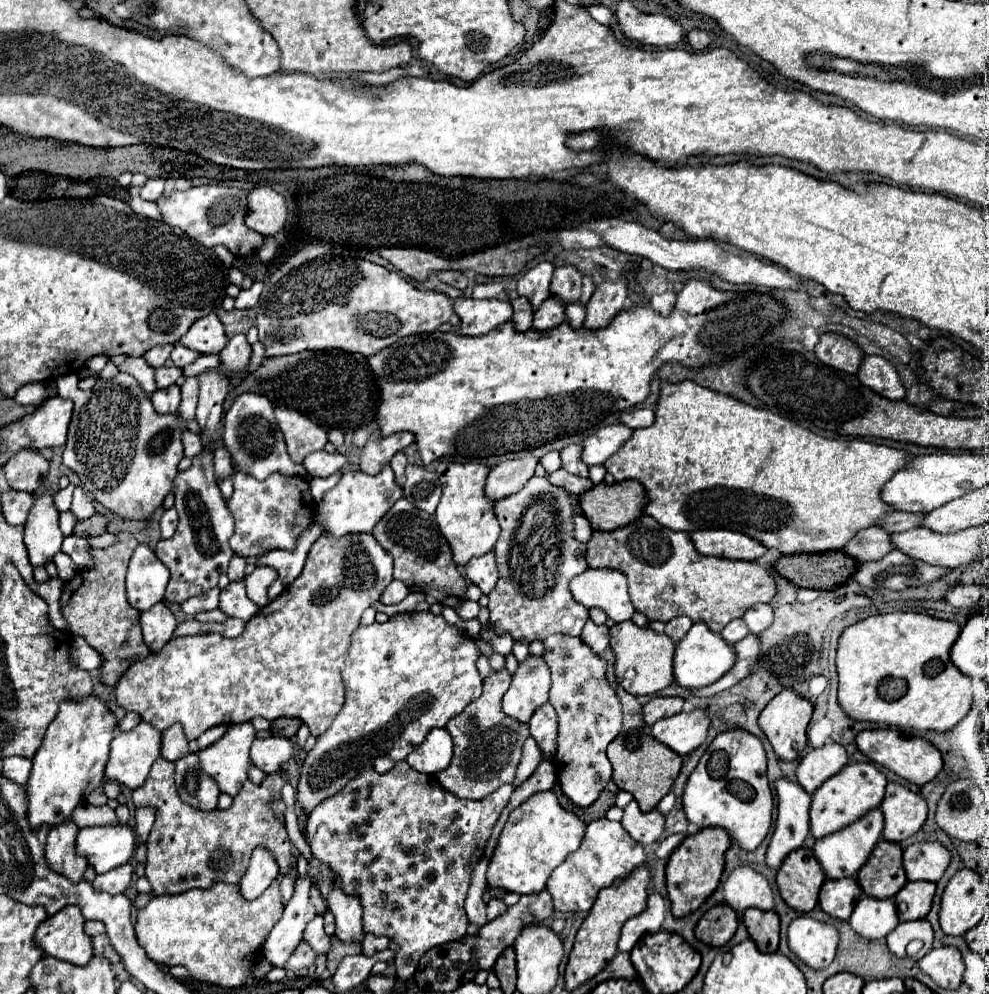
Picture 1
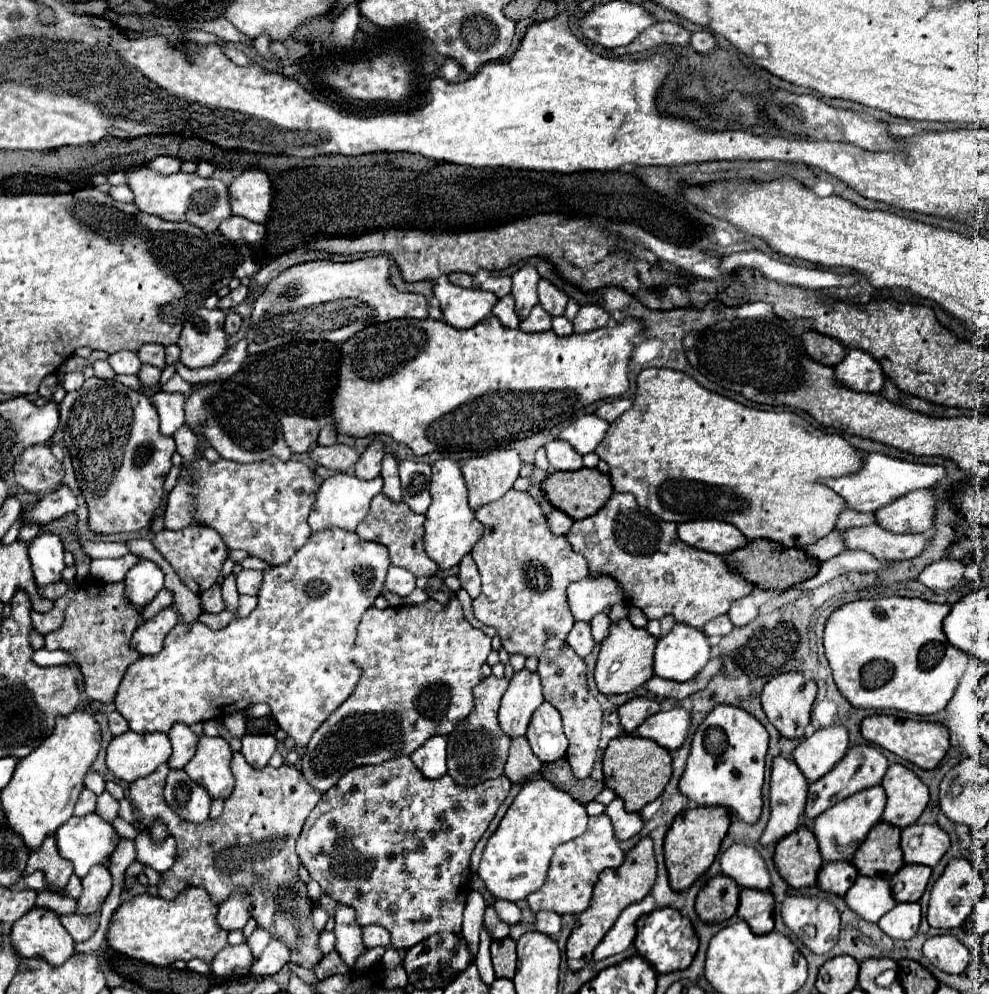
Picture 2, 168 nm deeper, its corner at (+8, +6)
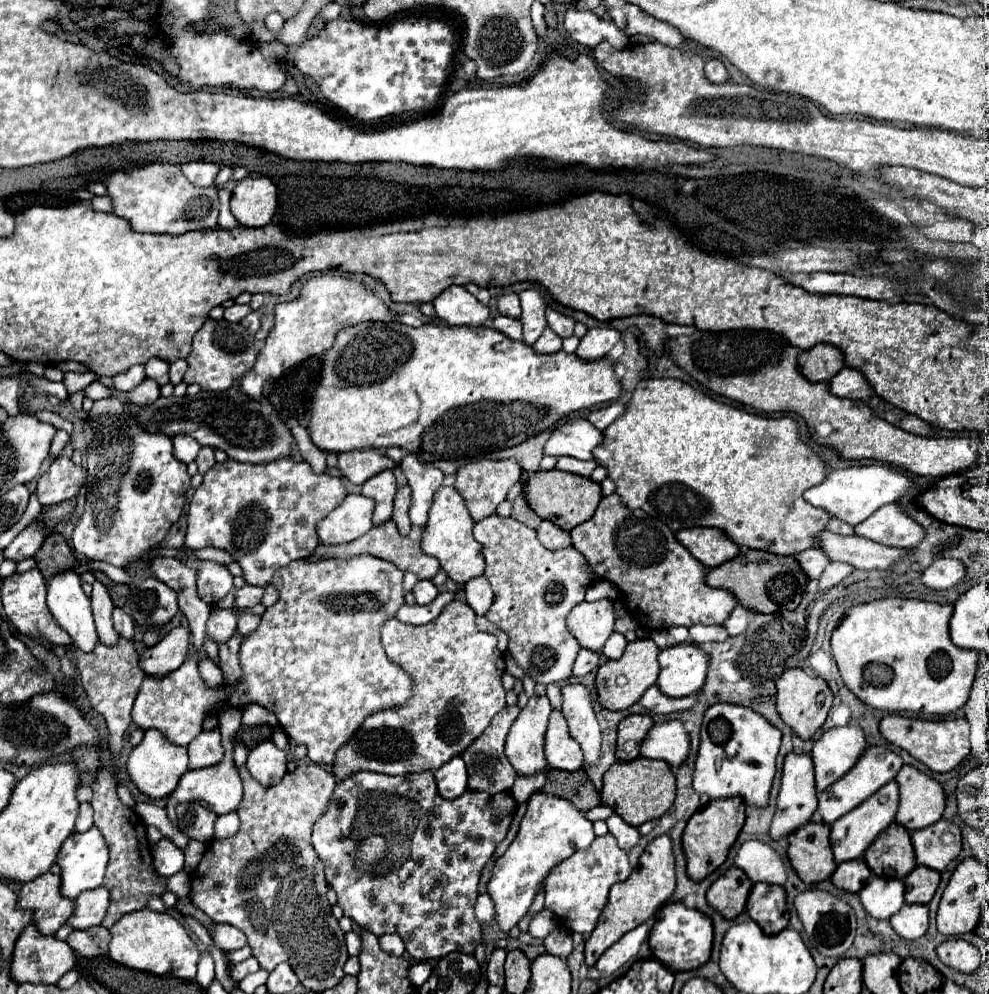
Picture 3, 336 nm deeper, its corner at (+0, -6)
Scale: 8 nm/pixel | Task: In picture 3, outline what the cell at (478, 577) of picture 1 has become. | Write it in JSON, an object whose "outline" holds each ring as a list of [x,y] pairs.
{"outline":[[[476,577],[464,585],[464,591],[466,591],[466,603],[476,611],[476,615],[486,615],[490,611],[494,593],[488,579]]]}

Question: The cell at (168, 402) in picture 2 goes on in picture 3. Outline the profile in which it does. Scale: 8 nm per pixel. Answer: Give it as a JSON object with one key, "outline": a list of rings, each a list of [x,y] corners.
{"outline":[[[176,435],[172,439],[172,443],[174,443],[174,457],[184,463],[192,463],[196,459],[198,451],[202,449],[200,443],[196,443],[196,439],[192,439],[188,435]]]}

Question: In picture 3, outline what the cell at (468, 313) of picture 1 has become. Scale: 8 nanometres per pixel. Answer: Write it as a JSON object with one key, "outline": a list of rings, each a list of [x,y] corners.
{"outline":[[[450,285],[432,301],[432,305],[436,315],[448,325],[482,325],[490,317],[490,309],[462,285]]]}

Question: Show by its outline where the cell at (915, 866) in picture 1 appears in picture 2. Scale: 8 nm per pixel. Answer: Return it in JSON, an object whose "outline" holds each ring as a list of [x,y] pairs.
{"outline":[[[910,825],[902,829],[904,863],[934,867],[950,847],[950,837],[938,825]]]}

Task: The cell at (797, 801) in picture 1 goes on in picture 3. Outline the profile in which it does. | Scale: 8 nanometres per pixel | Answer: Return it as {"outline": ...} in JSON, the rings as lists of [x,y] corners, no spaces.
{"outline":[[[788,753],[784,759],[784,773],[782,773],[782,787],[778,793],[778,805],[776,805],[772,825],[770,825],[772,839],[786,837],[792,831],[796,831],[798,827],[802,827],[804,823],[808,823],[816,807],[818,807],[818,797],[816,797],[810,753]]]}

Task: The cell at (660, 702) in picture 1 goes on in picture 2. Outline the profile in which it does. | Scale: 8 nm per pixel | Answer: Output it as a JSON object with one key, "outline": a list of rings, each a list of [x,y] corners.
{"outline":[[[636,697],[628,703],[624,703],[618,713],[620,713],[620,723],[624,727],[626,733],[634,733],[636,727],[648,719],[650,715],[660,711],[660,703],[656,699],[648,699],[648,697]]]}

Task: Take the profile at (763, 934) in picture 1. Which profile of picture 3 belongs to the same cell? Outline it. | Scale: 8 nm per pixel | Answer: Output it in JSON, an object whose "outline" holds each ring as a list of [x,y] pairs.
{"outline":[[[754,883],[746,903],[746,911],[762,927],[764,933],[772,935],[782,931],[788,925],[784,887],[776,887],[770,883]]]}

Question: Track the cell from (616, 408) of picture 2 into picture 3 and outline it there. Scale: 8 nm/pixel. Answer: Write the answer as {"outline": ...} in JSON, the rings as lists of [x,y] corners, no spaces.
{"outline":[[[612,403],[612,405],[608,405],[608,407],[600,407],[600,409],[592,411],[592,413],[588,415],[588,421],[590,421],[596,429],[604,431],[604,429],[606,429],[610,423],[614,423],[622,413],[624,413],[624,405],[622,405],[622,403]]]}

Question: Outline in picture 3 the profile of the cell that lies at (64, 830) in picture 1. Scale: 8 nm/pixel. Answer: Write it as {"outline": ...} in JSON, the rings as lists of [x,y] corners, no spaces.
{"outline":[[[56,863],[50,867],[48,873],[40,875],[38,879],[34,879],[30,883],[24,883],[18,891],[18,907],[32,911],[32,915],[34,915],[32,921],[34,921],[36,929],[44,935],[54,935],[68,921],[68,917],[74,911],[72,905],[74,905],[74,901],[60,895],[60,867]]]}

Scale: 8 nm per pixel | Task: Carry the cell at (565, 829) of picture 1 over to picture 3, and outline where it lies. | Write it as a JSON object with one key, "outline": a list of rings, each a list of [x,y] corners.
{"outline":[[[536,793],[528,801],[528,811],[520,823],[520,831],[506,853],[496,861],[492,879],[488,883],[488,895],[496,907],[496,925],[500,931],[510,931],[528,913],[534,895],[542,887],[546,875],[560,861],[568,859],[578,849],[586,849],[594,841],[592,823],[572,807],[566,799],[548,793]]]}

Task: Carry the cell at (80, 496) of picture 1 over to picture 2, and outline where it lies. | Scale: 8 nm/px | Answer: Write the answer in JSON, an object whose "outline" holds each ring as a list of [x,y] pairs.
{"outline":[[[60,485],[56,491],[46,493],[38,499],[36,507],[26,515],[24,523],[28,521],[38,521],[38,523],[48,523],[54,519],[64,517],[66,513],[76,511],[76,497],[70,487]]]}

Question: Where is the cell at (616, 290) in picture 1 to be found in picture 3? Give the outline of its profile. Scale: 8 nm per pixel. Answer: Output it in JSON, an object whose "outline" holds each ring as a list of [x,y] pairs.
{"outline":[[[594,327],[588,329],[588,333],[582,337],[576,355],[582,361],[598,361],[600,357],[606,357],[608,351],[620,341],[620,333],[610,327]]]}

